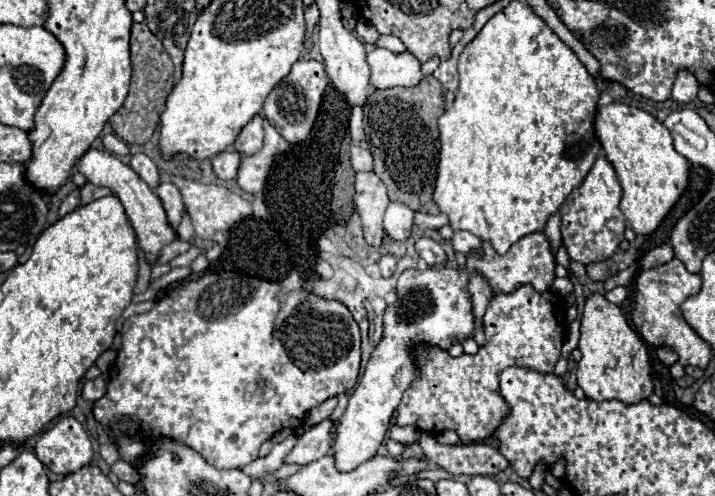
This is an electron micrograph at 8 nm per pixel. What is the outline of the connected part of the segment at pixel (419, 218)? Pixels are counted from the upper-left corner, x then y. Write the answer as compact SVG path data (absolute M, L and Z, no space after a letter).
M415 214L415 224L419 230L439 230L441 226L445 226L449 220L445 214Z

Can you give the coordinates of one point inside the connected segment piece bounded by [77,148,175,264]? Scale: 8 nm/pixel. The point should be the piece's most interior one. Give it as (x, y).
(144, 210)

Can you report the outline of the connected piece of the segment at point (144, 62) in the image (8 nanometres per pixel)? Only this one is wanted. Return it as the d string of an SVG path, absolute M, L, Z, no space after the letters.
M133 24L131 30L131 62L133 62L133 76L131 76L131 90L125 98L125 104L111 116L109 124L113 126L115 134L123 138L127 144L145 144L151 136L155 126L159 124L159 116L165 108L165 98L173 86L173 62L165 52L159 38L151 34L147 24Z

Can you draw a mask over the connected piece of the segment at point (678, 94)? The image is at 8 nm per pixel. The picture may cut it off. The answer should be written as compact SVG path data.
M679 70L677 72L677 78L675 78L675 84L673 84L673 94L671 98L675 102L681 102L681 104L687 104L691 102L695 96L697 96L697 90L699 90L699 82L697 78L689 72L689 70Z

